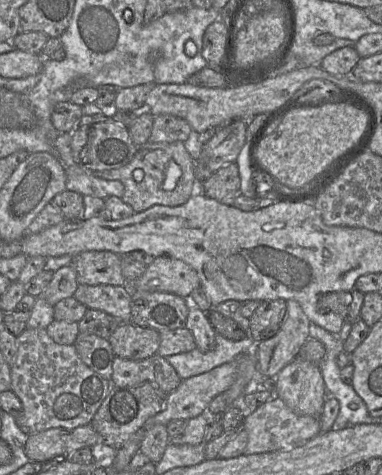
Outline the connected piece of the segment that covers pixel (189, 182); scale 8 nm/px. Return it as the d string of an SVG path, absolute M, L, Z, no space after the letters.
M187 140L174 142L148 141L123 167L93 172L106 180L118 180L124 185L122 200L130 205L136 213L147 210L154 205L175 207L183 205L198 190L201 183L195 177L194 143Z

